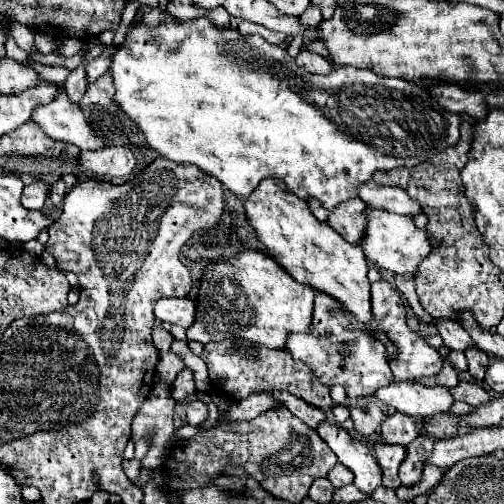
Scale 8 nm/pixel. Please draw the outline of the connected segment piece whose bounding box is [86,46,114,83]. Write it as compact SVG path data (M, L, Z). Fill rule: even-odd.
M114 46L111 47L113 48L108 47L103 54L87 65L86 72L89 83L95 82L108 71L110 67L110 57L114 55Z

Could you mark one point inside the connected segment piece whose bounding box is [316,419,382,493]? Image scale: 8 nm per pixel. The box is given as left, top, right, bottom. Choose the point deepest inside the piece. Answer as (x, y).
(356, 456)

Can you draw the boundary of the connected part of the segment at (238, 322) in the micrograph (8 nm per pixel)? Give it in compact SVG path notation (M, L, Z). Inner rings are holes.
M240 249L202 269L196 319L188 327L186 339L208 343L240 337L270 349L284 349L290 331L310 331L312 299L314 291L296 283L272 257L254 249Z

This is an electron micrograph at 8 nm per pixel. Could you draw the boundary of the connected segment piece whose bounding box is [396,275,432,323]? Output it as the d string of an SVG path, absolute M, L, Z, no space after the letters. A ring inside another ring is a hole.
M396 275L396 287L398 287L398 291L408 299L410 307L414 309L414 313L416 313L422 321L430 323L432 317L422 309L422 305L418 303L418 297L416 297L416 293L414 293L414 277L412 277L412 275Z

